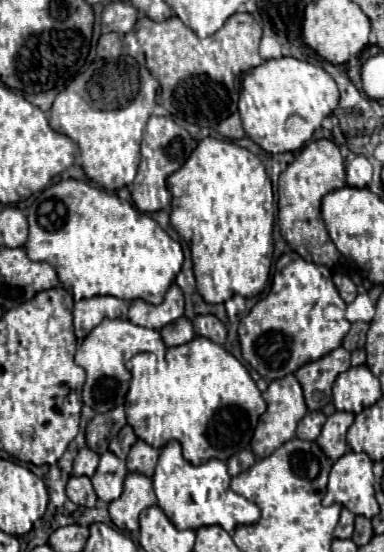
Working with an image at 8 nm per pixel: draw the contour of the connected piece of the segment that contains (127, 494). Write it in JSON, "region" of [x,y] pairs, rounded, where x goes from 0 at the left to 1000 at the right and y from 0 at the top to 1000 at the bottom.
{"region":[[[333,857],[318,897],[302,908],[292,908],[281,918],[286,940],[307,958],[354,969],[365,958],[359,951],[365,929],[396,915],[406,915],[396,868],[365,857]]]}

